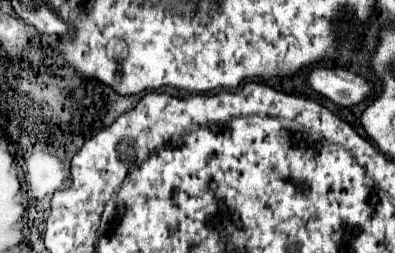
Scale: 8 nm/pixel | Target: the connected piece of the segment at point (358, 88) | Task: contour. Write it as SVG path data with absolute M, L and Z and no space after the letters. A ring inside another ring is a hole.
M315 65L307 71L307 85L343 107L361 103L373 91L371 83L367 83L363 77L349 73L345 69L327 69L321 65Z

